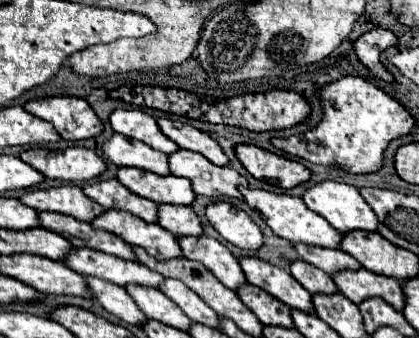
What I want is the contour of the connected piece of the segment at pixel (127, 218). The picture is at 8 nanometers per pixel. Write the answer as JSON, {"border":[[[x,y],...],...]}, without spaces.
{"border":[[[107,209],[91,223],[95,225],[95,229],[115,233],[123,241],[143,247],[149,255],[153,255],[159,261],[181,257],[181,247],[177,243],[177,237],[171,231],[161,229],[157,223],[141,221],[139,217],[127,211]]]}

